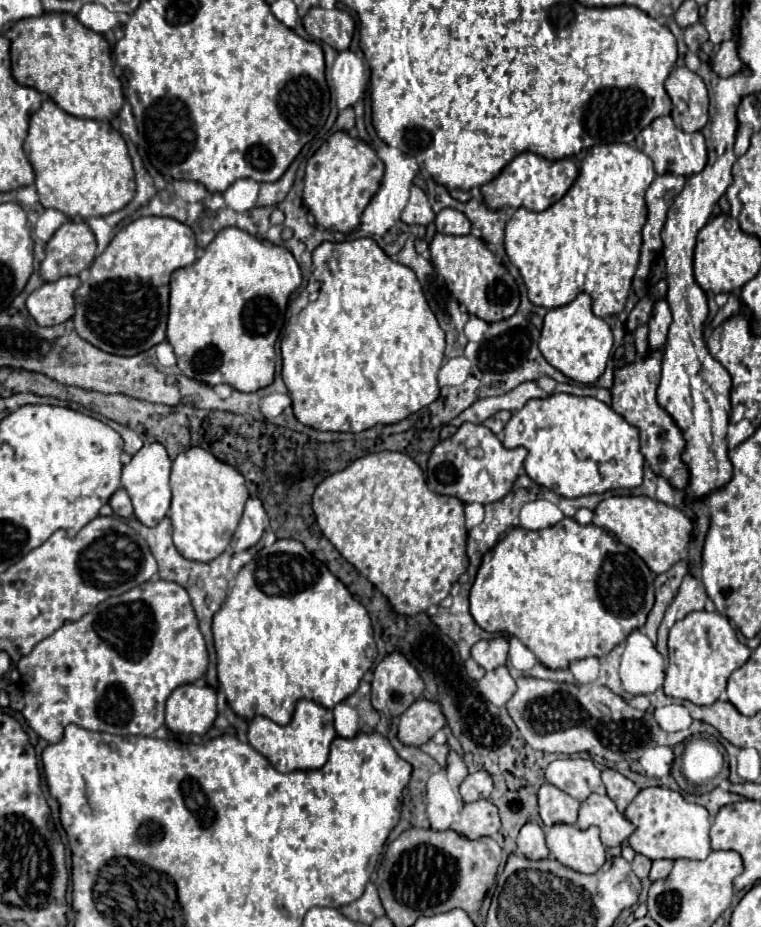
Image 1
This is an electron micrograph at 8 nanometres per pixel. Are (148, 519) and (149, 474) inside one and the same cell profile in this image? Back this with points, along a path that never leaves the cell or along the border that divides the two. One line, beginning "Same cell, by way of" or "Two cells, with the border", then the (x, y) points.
Same cell, by way of (147, 518), (163, 491)

